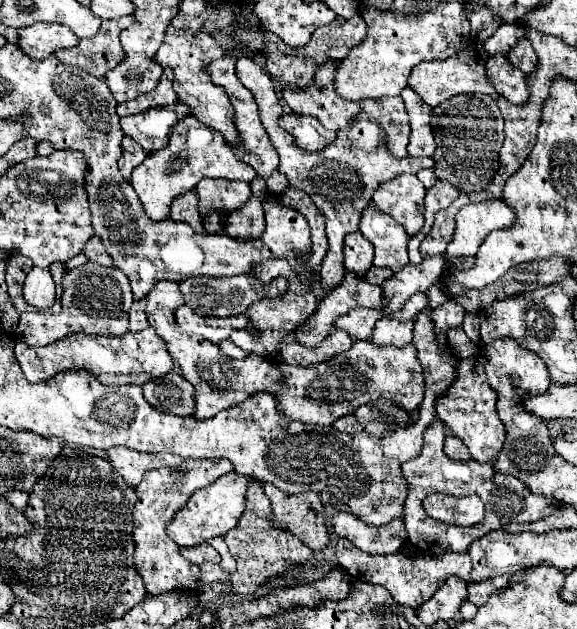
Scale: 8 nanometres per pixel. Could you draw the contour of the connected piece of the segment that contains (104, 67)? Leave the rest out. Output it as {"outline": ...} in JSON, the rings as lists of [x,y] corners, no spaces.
{"outline":[[[123,16],[116,20],[104,20],[98,36],[80,40],[74,48],[62,48],[56,50],[54,56],[68,66],[82,68],[96,78],[106,76],[108,70],[112,70],[120,60],[123,60],[125,52],[118,36],[123,29],[134,23],[133,16]]]}

